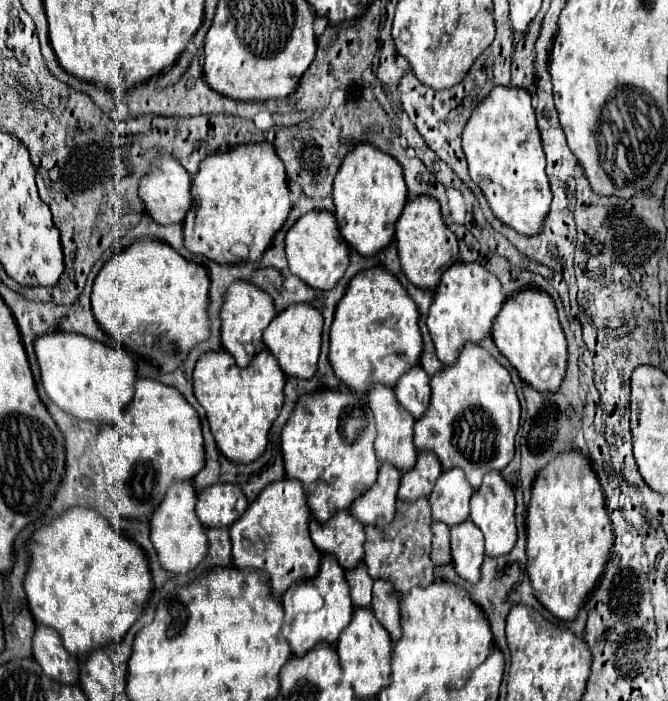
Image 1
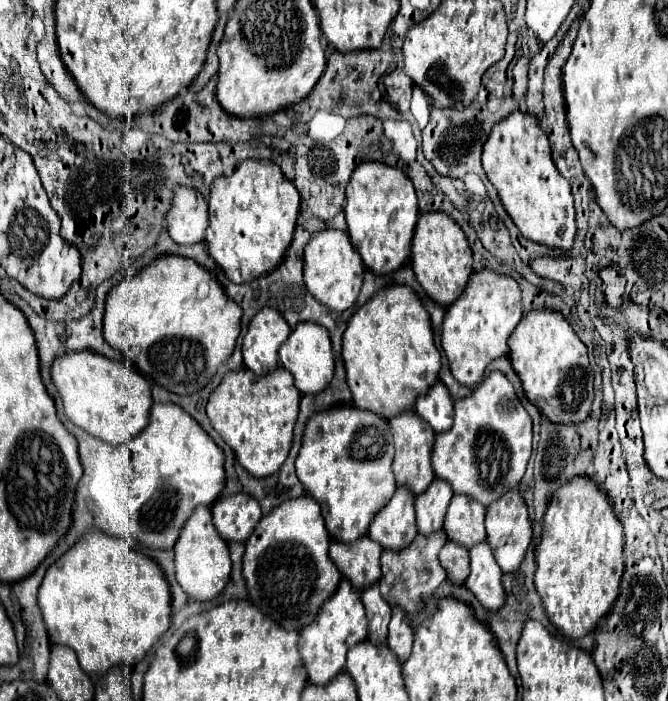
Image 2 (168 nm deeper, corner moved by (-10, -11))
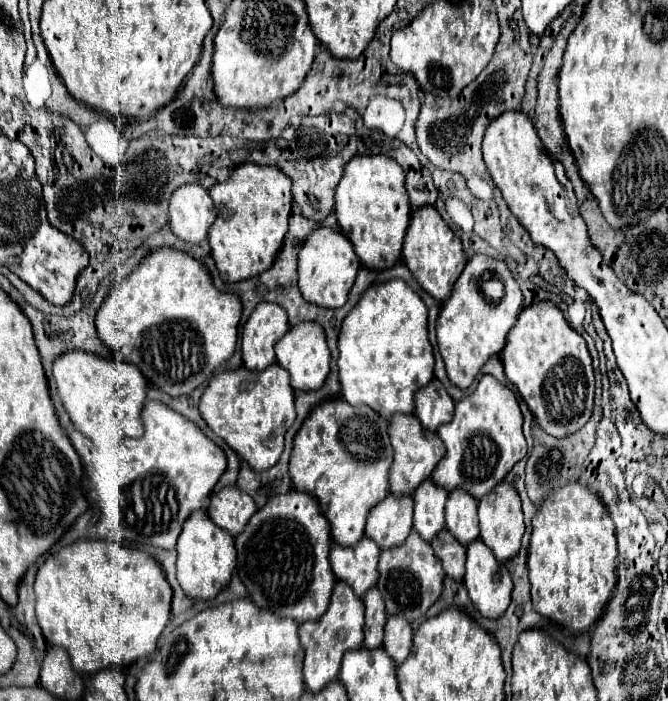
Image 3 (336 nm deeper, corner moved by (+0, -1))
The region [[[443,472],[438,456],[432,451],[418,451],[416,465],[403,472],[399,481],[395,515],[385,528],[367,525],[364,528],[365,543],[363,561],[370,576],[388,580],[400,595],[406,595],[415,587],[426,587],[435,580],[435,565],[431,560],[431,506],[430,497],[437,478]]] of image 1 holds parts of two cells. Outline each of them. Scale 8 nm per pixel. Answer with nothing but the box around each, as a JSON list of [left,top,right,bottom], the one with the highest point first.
[[397,451,442,501],[363,497,435,595]]

